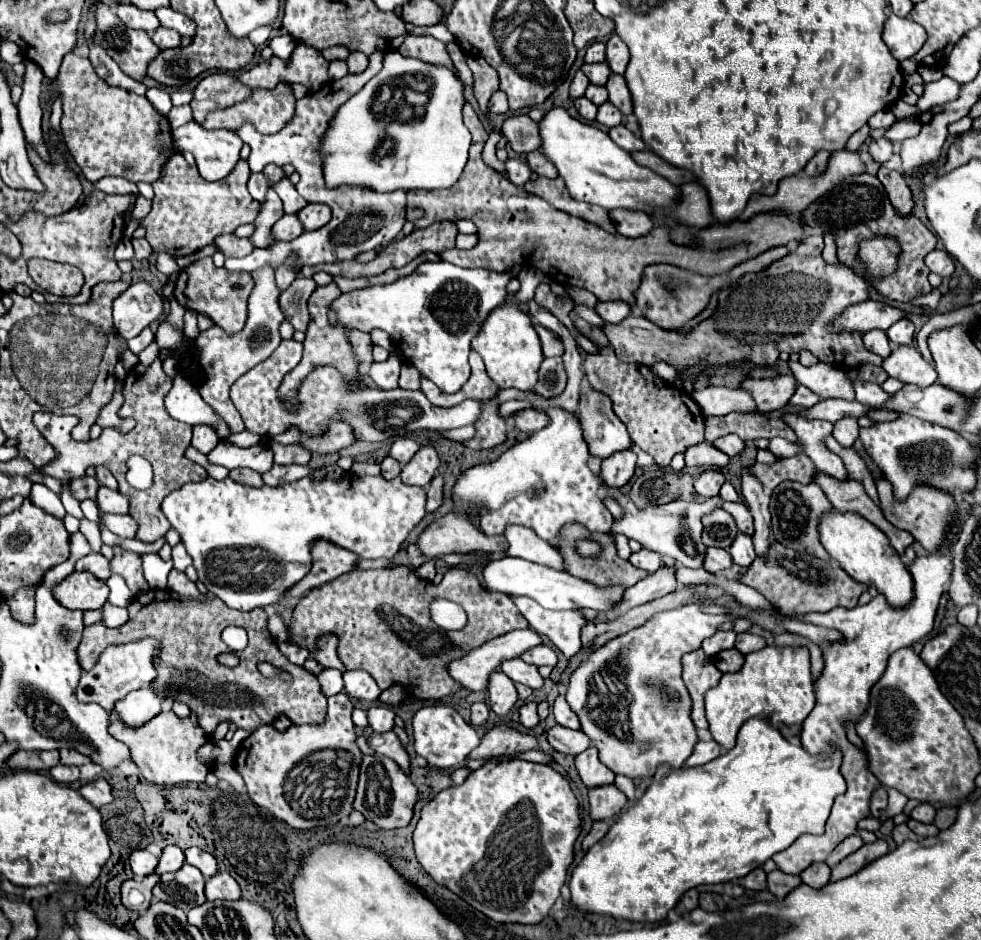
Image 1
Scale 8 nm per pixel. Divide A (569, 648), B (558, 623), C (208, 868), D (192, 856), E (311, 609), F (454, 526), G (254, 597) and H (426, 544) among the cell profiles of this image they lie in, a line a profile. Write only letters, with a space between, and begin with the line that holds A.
A B
C D
E
F H
G

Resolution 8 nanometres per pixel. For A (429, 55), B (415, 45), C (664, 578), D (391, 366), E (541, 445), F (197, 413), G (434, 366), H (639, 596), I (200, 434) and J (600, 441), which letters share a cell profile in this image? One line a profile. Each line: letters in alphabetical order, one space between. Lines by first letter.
A B
C H
D
E
F
G
I
J

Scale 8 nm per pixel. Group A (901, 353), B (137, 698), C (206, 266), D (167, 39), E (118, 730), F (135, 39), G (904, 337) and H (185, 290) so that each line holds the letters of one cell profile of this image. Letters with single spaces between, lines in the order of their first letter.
A
B
C H
D
E
F
G

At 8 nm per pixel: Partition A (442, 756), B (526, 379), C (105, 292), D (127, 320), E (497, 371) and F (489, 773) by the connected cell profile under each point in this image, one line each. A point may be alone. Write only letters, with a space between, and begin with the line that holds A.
A
B E
C
D
F

